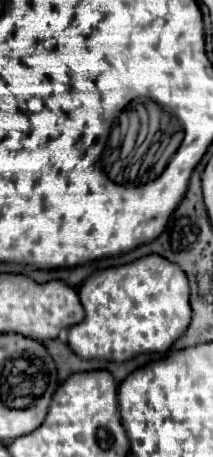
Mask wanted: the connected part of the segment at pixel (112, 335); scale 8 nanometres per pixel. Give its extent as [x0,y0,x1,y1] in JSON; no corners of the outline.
[68,255,190,361]

